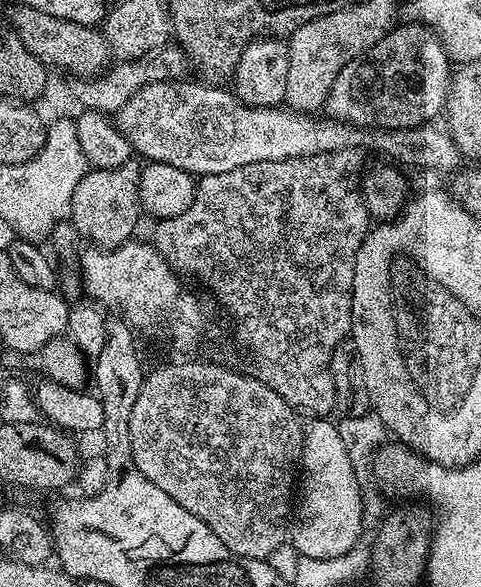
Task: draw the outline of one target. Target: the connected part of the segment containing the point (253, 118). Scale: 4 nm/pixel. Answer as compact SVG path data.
M202 80L187 81L145 84L115 111L115 125L127 137L132 151L140 159L173 164L173 168L181 168L196 176L229 172L265 160L300 158L306 154L363 146L380 150L389 157L386 159L403 168L420 166L423 170L454 172L465 162L450 133L443 128L438 130L435 124L404 130L371 130L367 126L351 126L348 122L337 122L333 118L284 108L279 104L250 106L223 86L212 86Z

